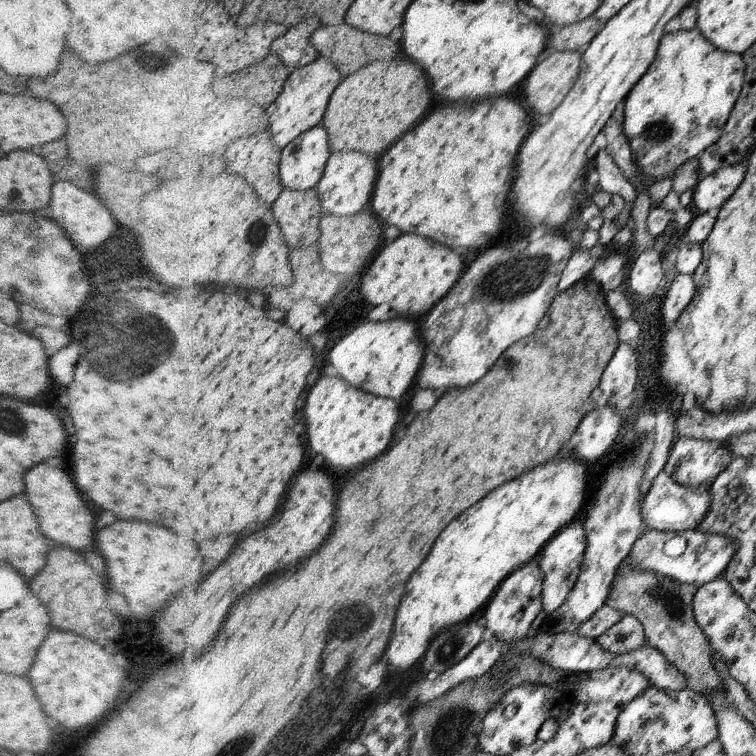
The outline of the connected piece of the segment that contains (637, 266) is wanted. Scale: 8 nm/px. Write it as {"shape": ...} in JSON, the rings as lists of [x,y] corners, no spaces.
{"shape":[[[649,247],[639,254],[628,274],[630,290],[650,299],[665,278],[664,268],[662,268],[663,261],[660,247],[657,249]]]}

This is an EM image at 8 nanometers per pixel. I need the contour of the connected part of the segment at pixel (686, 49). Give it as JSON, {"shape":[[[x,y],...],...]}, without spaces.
{"shape":[[[698,28],[689,31],[679,30],[676,33],[668,33],[664,36],[663,42],[660,43],[659,54],[656,55],[654,62],[650,66],[650,70],[646,71],[646,74],[643,74],[643,78],[631,88],[630,94],[623,102],[624,124],[622,133],[625,134],[628,140],[627,142],[631,146],[634,163],[638,166],[638,173],[640,173],[640,177],[643,178],[644,181],[650,183],[671,176],[679,166],[682,166],[687,160],[696,158],[702,154],[723,135],[722,130],[725,130],[724,126],[726,126],[726,122],[728,122],[728,118],[730,118],[731,112],[734,110],[735,104],[738,102],[740,93],[743,90],[746,68],[747,63],[742,55],[728,52],[724,49],[720,50],[720,48],[713,45]]]}

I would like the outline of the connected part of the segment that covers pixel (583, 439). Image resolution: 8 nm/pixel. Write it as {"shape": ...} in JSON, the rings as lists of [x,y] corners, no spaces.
{"shape":[[[601,403],[583,416],[579,427],[580,442],[576,444],[576,456],[582,460],[600,458],[616,440],[622,428],[622,418],[612,405]]]}

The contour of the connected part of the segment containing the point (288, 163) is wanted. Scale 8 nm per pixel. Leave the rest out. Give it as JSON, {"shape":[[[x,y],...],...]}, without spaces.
{"shape":[[[326,125],[300,135],[283,149],[281,177],[286,188],[297,191],[318,188],[333,153]]]}

